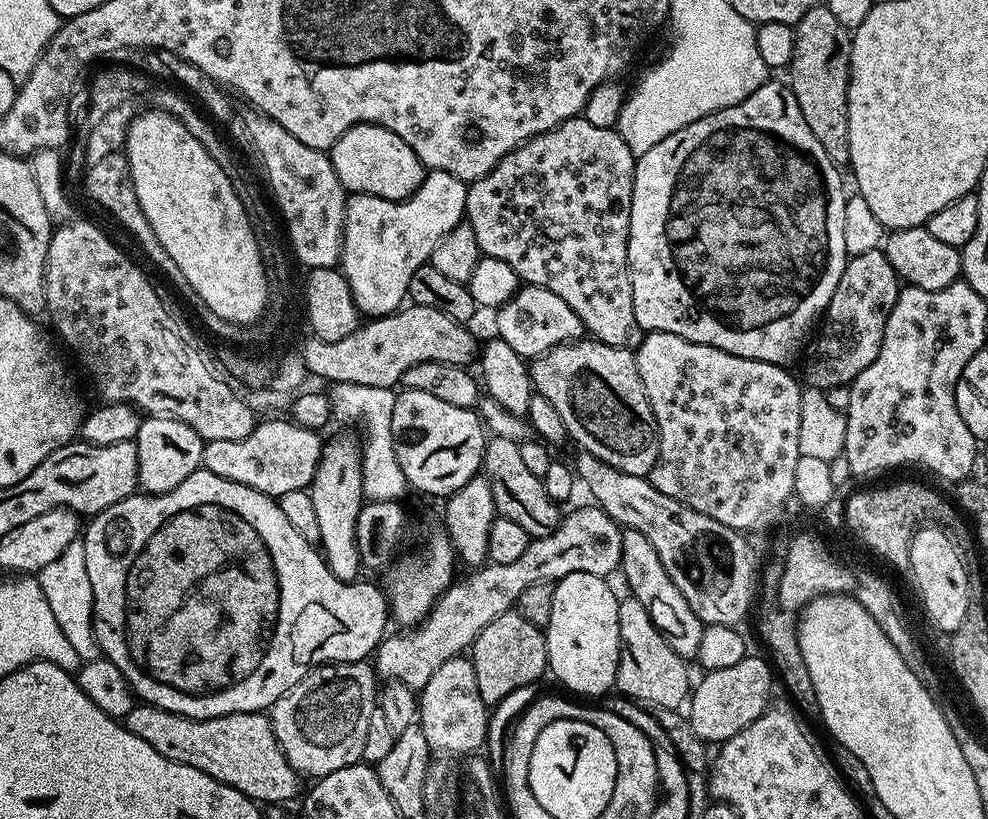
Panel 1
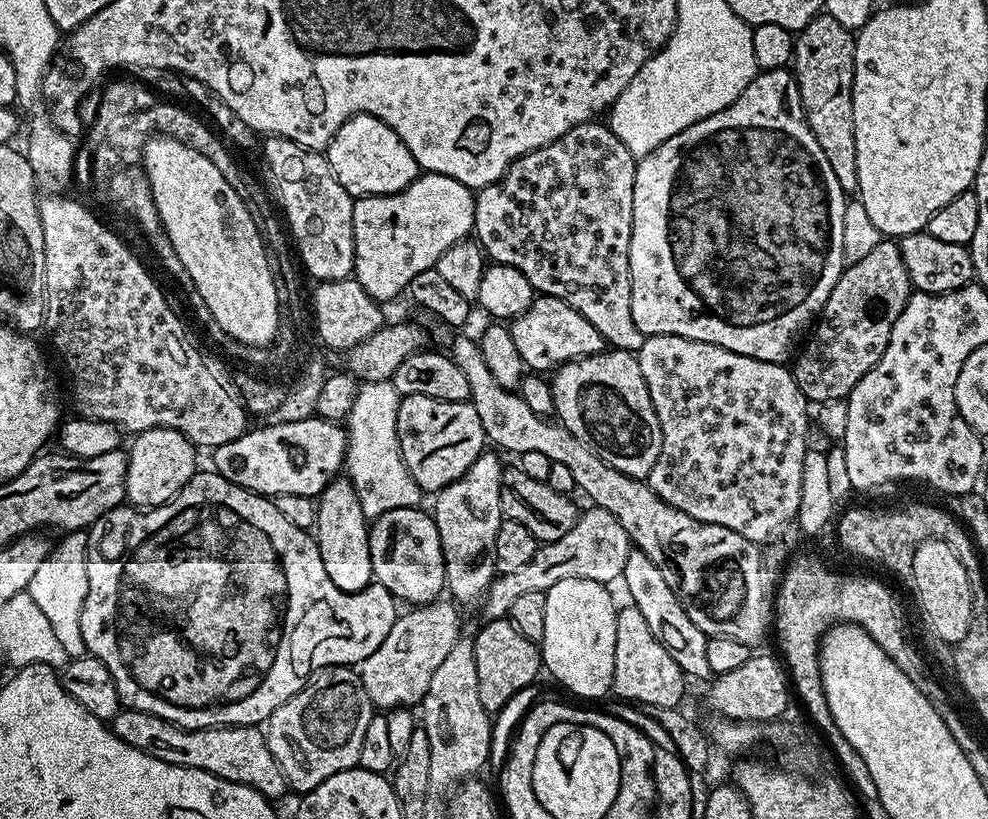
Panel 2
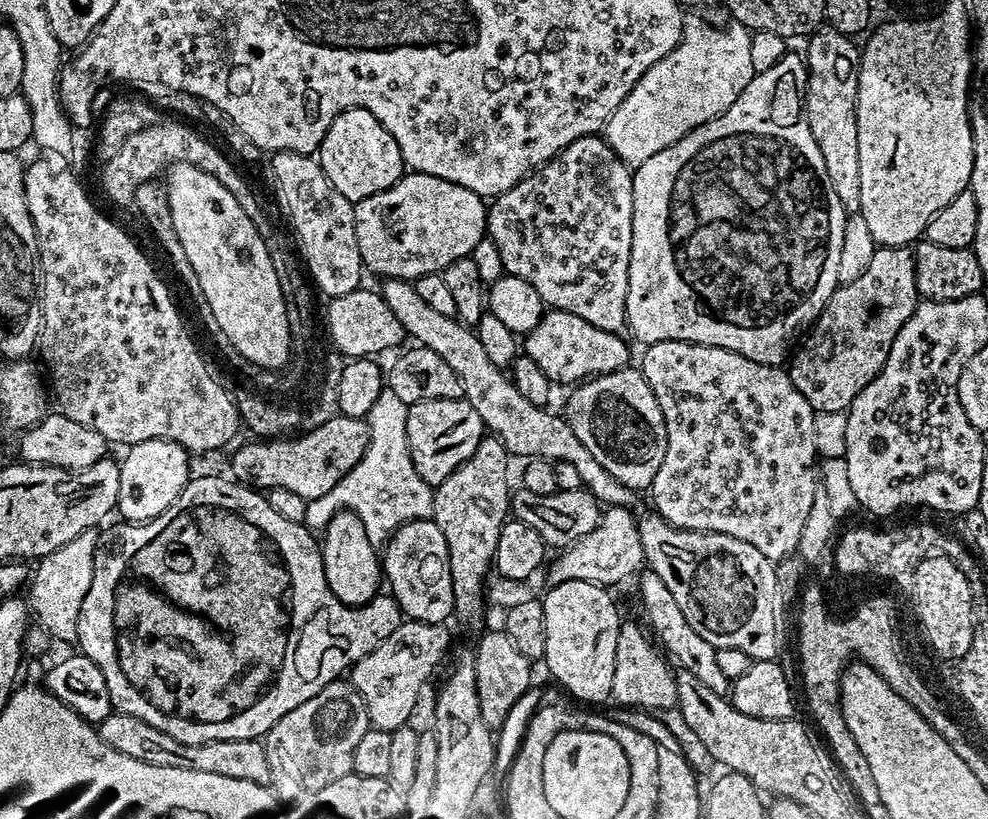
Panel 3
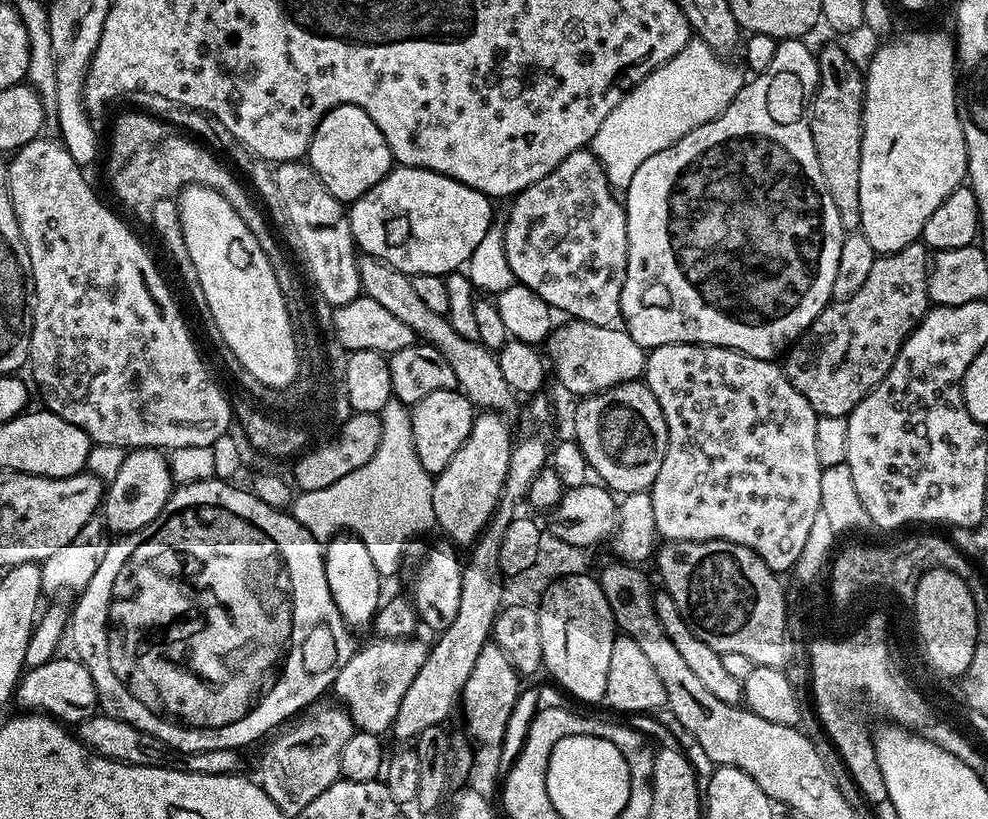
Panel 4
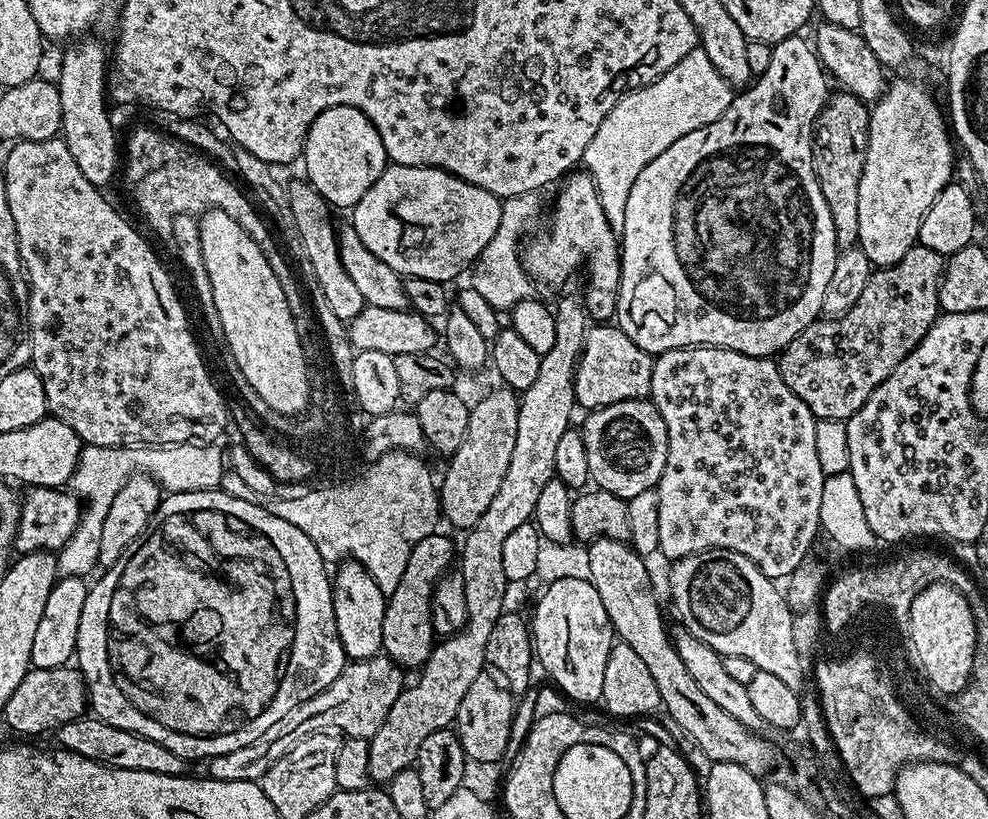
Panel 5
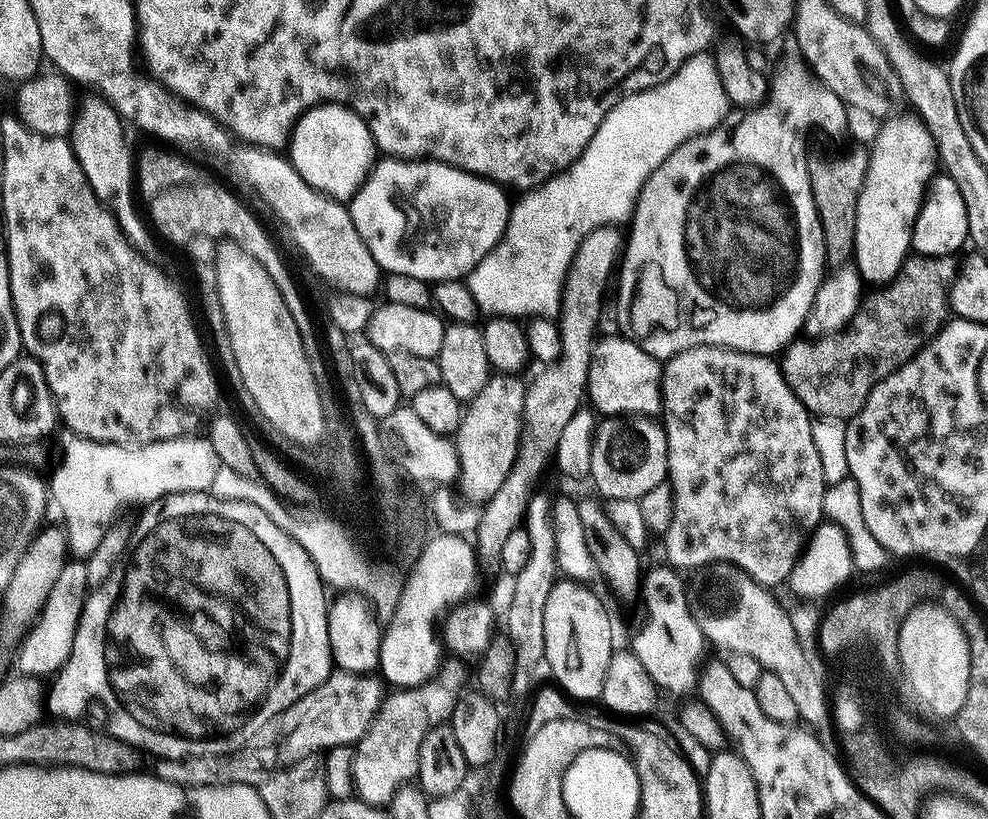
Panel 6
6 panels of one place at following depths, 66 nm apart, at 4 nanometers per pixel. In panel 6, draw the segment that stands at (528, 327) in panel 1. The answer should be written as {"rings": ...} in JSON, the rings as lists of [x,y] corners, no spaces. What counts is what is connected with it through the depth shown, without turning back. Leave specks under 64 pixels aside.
{"rings":[[[627,335],[604,336],[592,345],[592,361],[588,371],[588,386],[586,400],[589,405],[601,417],[605,416],[651,416],[655,417],[661,411],[660,403],[660,374],[662,371],[661,361],[656,357],[646,354],[642,346],[638,346],[635,340]]]}

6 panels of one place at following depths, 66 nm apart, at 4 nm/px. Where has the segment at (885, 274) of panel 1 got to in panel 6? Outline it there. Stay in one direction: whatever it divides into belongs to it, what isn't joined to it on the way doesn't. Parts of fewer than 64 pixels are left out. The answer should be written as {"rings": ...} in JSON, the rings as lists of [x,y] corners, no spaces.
{"rings":[[[909,255],[893,280],[877,287],[869,296],[867,293],[861,299],[854,318],[850,318],[846,327],[825,336],[797,338],[783,349],[784,360],[779,361],[780,372],[786,378],[790,390],[803,402],[813,417],[825,416],[845,422],[851,420],[862,410],[870,390],[874,390],[878,381],[885,380],[897,368],[901,368],[944,327],[950,316],[948,291],[956,277],[957,267],[958,260],[955,255]]]}

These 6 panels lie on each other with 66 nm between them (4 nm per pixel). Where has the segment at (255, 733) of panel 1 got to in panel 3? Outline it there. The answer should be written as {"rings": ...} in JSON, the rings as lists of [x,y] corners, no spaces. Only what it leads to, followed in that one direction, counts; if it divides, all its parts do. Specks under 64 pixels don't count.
{"rings":[[[115,710],[98,726],[98,731],[106,746],[114,746],[114,750],[122,750],[122,754],[138,758],[138,762],[206,770],[206,774],[222,774],[226,778],[246,778],[250,782],[262,785],[267,785],[272,779],[264,746],[259,739],[207,740],[201,744],[183,744],[178,742],[178,738],[170,738],[170,734],[158,730],[158,726],[150,726],[150,722],[142,722],[142,718],[134,718],[130,714],[122,714]]]}

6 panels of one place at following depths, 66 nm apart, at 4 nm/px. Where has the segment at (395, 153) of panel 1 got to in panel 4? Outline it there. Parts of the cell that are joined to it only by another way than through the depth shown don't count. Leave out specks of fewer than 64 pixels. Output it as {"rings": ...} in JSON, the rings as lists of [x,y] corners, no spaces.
{"rings":[[[343,104],[330,111],[320,120],[316,133],[308,147],[306,163],[318,174],[318,178],[342,202],[351,202],[366,194],[394,167],[392,151],[378,126],[362,110],[353,104]]]}

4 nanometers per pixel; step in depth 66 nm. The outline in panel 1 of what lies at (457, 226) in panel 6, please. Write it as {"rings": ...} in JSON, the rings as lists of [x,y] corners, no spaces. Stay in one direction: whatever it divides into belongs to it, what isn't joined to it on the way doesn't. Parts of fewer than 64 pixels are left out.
{"rings":[[[436,170],[431,173],[430,182],[421,184],[420,189],[405,200],[387,200],[359,194],[347,197],[344,205],[344,249],[340,252],[338,267],[344,273],[356,308],[361,314],[368,318],[390,316],[405,303],[414,270],[429,263],[434,246],[438,246],[442,237],[465,219],[467,193],[465,181],[451,176],[449,172]]]}

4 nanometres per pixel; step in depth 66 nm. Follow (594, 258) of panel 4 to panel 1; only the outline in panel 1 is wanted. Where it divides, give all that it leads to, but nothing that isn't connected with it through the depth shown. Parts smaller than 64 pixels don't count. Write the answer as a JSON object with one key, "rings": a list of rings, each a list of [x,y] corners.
{"rings":[[[583,118],[564,120],[556,128],[550,129],[548,132],[540,132],[534,138],[527,140],[525,144],[519,144],[517,148],[507,152],[485,176],[471,181],[467,185],[468,193],[464,207],[466,223],[474,230],[483,255],[506,262],[516,271],[516,275],[524,284],[537,284],[558,294],[558,298],[562,298],[562,302],[566,302],[566,306],[570,306],[570,310],[574,310],[574,314],[578,314],[585,329],[595,339],[615,348],[633,350],[639,348],[645,337],[645,333],[634,318],[632,275],[628,269],[628,231],[630,230],[630,206],[632,205],[632,183],[636,177],[636,161],[637,157],[633,156],[615,127],[594,126],[589,120]]]}

